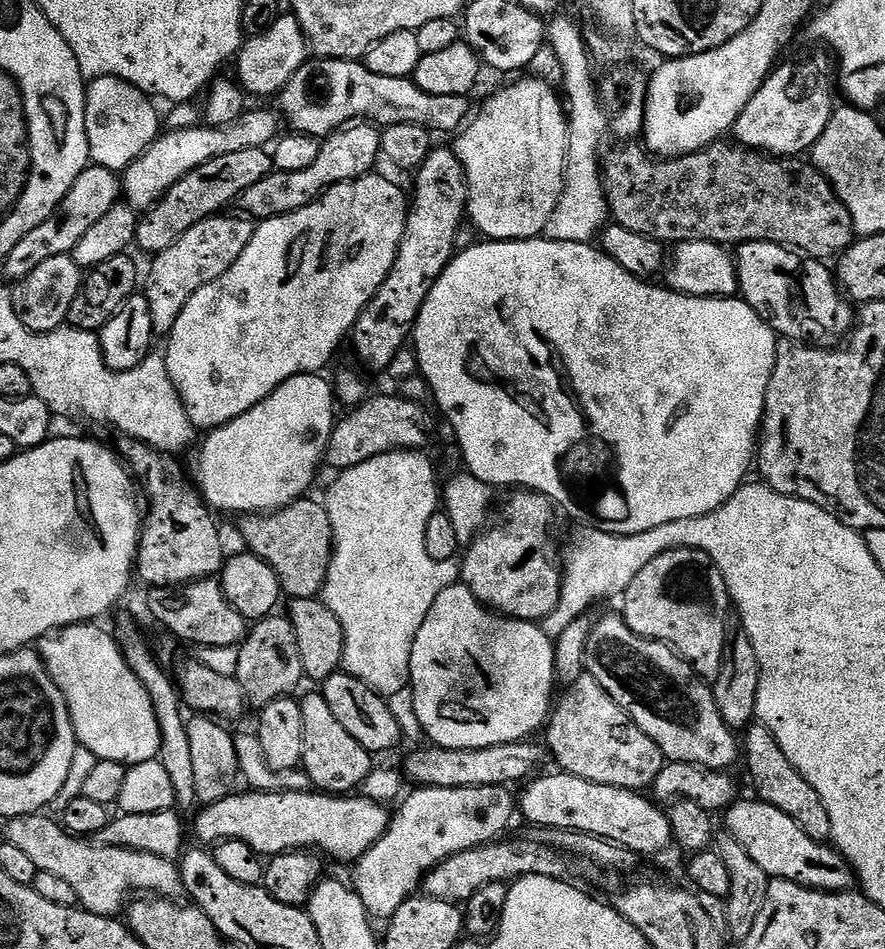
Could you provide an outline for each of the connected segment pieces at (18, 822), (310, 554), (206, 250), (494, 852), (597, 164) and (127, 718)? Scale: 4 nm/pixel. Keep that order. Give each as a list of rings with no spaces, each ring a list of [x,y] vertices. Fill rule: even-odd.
[[[33,814],[31,816],[14,816],[7,821],[3,839],[10,846],[18,846],[34,861],[37,872],[55,874],[65,882],[70,882],[74,894],[80,899],[79,907],[85,912],[93,912],[96,916],[115,917],[125,911],[126,905],[137,894],[151,894],[156,898],[180,898],[185,895],[184,883],[180,877],[180,869],[176,860],[168,860],[158,854],[135,852],[129,848],[119,848],[93,842],[88,838],[73,836],[59,819],[48,814]]]
[[[301,498],[276,512],[245,515],[240,524],[243,547],[272,567],[283,595],[292,600],[317,599],[324,591],[332,561],[330,514],[319,499],[312,499]]]
[[[217,214],[208,216],[198,226],[190,226],[182,238],[175,240],[169,248],[155,253],[152,269],[148,272],[148,285],[143,285],[142,294],[150,302],[150,318],[152,319],[152,330],[157,337],[167,337],[172,331],[174,322],[178,322],[178,314],[214,278],[222,278],[234,262],[250,246],[250,238],[254,238],[257,221],[244,214],[236,216],[224,216],[228,214]]]
[[[512,840],[509,844],[502,842],[491,842],[478,845],[477,848],[462,850],[454,853],[444,861],[427,872],[422,881],[423,895],[433,896],[442,902],[450,902],[457,906],[463,905],[482,886],[488,886],[490,882],[515,882],[521,876],[545,876],[555,880],[563,880],[569,874],[568,860],[561,849],[553,848],[551,844],[528,840]]]
[[[592,100],[589,104],[574,109],[573,112],[571,109],[568,157],[564,163],[564,189],[546,229],[546,236],[549,240],[592,244],[610,223],[610,207],[608,195],[604,193],[600,157],[602,152],[600,139],[604,136],[603,128],[604,120],[600,117],[598,101]]]
[[[89,622],[57,628],[37,641],[36,650],[43,658],[59,692],[63,694],[70,710],[77,743],[81,747],[90,750],[99,760],[118,761],[130,766],[153,760],[160,753],[161,736],[150,694],[130,670],[115,635],[112,636],[100,626]]]

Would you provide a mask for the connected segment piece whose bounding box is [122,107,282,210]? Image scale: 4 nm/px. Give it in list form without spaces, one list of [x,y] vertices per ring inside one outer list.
[[[254,108],[246,110],[242,118],[225,128],[176,128],[173,132],[165,131],[160,134],[153,144],[122,172],[123,199],[137,210],[153,208],[168,193],[170,186],[190,174],[190,170],[198,170],[198,166],[214,158],[222,158],[222,154],[235,154],[237,150],[251,148],[267,149],[281,135],[282,116],[276,110],[271,112],[268,108]]]

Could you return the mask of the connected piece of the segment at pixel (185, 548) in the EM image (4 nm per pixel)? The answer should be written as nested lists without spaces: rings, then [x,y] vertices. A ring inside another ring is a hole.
[[[131,438],[121,439],[118,452],[126,461],[133,477],[138,481],[139,487],[148,495],[146,500],[146,515],[142,520],[140,529],[140,546],[136,557],[135,575],[140,576],[152,590],[172,590],[177,586],[187,586],[193,580],[212,578],[223,569],[226,559],[224,552],[224,540],[220,537],[220,528],[216,525],[217,517],[213,509],[209,508],[204,497],[201,496],[199,487],[191,479],[184,480],[186,468],[179,464],[175,455],[160,452],[157,448],[151,448],[149,444],[143,444],[141,440]]]

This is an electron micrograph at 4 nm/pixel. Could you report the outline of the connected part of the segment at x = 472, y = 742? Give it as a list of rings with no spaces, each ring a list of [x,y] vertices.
[[[463,583],[452,584],[442,594],[438,594],[438,602],[430,606],[430,614],[426,614],[426,622],[422,622],[422,630],[418,630],[418,638],[414,638],[414,650],[410,654],[410,693],[412,692],[412,708],[416,711],[416,720],[420,728],[429,736],[431,743],[437,748],[485,748],[498,746],[502,742],[518,742],[535,737],[536,731],[545,727],[554,707],[552,687],[557,687],[556,667],[554,666],[553,637],[547,636],[539,623],[531,620],[513,620],[510,616],[502,616],[499,612],[478,602],[474,594]]]

